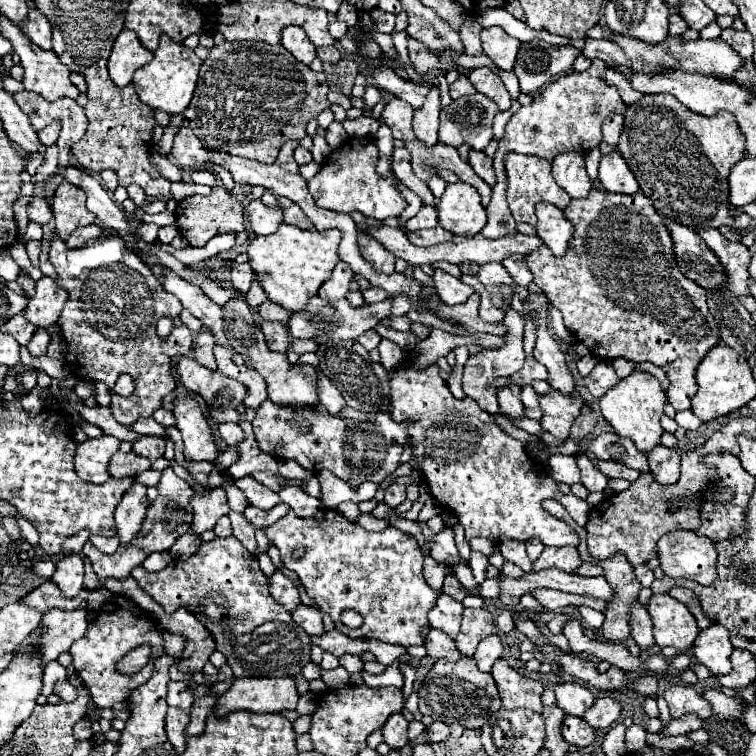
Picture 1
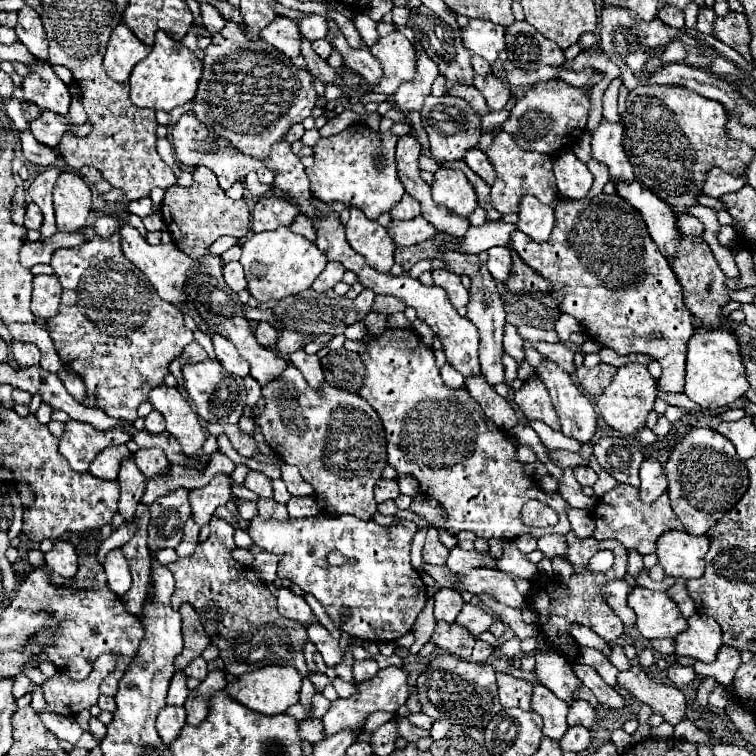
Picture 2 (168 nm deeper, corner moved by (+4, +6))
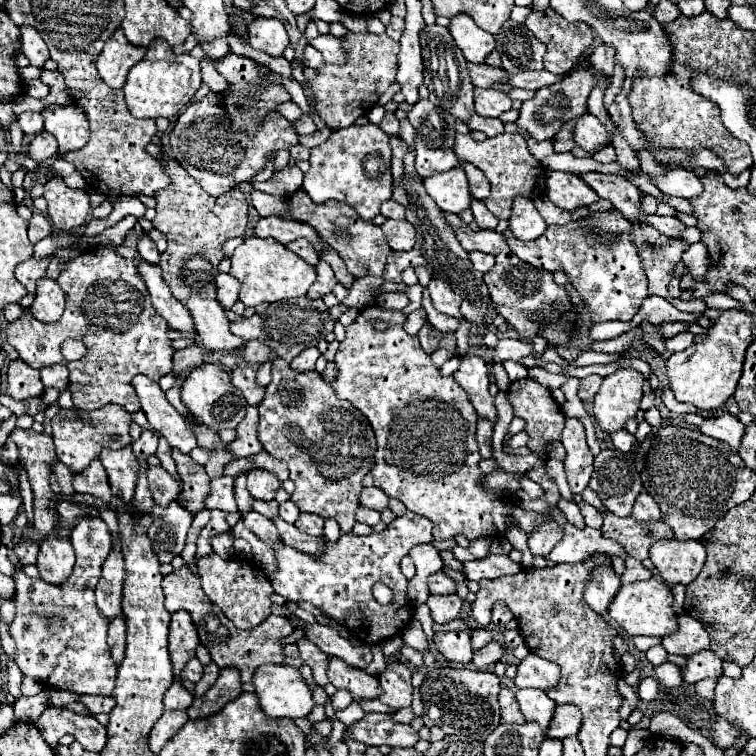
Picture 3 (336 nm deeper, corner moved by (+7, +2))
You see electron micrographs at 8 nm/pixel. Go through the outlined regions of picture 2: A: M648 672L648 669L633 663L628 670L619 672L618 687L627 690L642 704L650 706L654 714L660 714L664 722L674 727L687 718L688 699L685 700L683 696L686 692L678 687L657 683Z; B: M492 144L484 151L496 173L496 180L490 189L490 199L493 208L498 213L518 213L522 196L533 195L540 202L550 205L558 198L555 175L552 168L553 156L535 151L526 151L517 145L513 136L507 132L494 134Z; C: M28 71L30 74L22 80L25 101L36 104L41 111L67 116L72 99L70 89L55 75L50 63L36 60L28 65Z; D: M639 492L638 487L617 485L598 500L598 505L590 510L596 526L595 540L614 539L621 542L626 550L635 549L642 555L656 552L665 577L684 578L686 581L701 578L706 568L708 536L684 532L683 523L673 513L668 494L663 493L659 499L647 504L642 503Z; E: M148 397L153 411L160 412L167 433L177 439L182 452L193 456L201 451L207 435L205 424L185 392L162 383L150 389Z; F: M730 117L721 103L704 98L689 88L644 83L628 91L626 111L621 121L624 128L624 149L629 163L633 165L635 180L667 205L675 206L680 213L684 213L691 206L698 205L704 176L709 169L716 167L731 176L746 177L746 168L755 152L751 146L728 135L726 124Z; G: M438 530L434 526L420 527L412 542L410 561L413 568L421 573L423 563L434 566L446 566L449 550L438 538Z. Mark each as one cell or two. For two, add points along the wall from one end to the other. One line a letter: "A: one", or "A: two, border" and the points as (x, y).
A: one
B: one
C: one
D: two, border (683, 531), (675, 529), (665, 531), (656, 540), (656, 551)
E: one
F: one
G: two, border (428, 528), (421, 545), (422, 563)

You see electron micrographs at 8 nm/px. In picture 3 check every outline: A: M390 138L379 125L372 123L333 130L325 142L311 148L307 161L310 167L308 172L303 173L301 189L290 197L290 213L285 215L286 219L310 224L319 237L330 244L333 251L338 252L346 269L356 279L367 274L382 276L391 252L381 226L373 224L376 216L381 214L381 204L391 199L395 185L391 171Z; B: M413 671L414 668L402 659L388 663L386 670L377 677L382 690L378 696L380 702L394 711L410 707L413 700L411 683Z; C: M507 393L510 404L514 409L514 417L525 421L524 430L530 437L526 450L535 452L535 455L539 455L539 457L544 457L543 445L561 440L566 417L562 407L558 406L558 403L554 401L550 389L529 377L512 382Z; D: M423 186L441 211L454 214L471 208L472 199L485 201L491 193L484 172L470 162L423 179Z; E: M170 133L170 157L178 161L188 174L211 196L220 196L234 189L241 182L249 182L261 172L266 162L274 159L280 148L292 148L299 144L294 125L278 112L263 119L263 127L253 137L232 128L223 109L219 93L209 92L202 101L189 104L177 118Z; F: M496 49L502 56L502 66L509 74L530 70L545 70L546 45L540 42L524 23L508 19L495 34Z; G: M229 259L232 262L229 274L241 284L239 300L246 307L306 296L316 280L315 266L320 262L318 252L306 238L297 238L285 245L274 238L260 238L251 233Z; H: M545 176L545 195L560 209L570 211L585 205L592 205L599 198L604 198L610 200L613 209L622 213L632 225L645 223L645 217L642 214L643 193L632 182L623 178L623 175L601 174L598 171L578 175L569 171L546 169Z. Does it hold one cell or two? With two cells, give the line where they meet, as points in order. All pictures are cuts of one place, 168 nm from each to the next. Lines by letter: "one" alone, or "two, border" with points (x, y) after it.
A: two, border (301, 189), (315, 203), (336, 199), (347, 203), (361, 219), (372, 222)
B: one
C: one
D: two, border (462, 165), (468, 183), (469, 194), (473, 198)
E: one
F: one
G: two, border (287, 245), (288, 248), (314, 266)
H: two, border (579, 175), (588, 186), (599, 197)

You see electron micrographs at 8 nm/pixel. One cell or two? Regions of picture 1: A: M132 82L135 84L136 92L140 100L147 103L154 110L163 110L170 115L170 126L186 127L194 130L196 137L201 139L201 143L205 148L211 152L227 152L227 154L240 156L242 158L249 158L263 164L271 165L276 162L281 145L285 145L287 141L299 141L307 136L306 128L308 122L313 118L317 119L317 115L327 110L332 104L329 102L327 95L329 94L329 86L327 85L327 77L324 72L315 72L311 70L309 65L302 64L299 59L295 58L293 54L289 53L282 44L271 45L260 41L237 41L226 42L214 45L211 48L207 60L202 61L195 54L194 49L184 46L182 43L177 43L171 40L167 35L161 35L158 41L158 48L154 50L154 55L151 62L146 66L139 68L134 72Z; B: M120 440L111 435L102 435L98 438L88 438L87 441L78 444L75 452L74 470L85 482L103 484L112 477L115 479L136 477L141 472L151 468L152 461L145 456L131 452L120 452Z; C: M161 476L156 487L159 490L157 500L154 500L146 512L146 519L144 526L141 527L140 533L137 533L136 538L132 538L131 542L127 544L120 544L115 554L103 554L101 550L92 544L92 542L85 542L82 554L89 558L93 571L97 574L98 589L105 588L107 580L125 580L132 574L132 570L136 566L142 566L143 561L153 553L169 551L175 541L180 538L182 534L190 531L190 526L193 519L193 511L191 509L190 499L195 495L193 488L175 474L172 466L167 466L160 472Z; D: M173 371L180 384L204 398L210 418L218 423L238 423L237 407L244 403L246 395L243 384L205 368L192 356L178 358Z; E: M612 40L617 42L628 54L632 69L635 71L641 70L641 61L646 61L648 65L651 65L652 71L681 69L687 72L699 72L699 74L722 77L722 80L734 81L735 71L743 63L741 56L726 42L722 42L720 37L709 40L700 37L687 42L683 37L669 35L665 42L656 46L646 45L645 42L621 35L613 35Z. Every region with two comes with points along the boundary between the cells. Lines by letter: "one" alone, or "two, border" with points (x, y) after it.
A: two, border (202, 61), (190, 102), (182, 111), (170, 115)
B: two, border (118, 451), (108, 460), (107, 471), (111, 477)
C: one
D: one
E: one

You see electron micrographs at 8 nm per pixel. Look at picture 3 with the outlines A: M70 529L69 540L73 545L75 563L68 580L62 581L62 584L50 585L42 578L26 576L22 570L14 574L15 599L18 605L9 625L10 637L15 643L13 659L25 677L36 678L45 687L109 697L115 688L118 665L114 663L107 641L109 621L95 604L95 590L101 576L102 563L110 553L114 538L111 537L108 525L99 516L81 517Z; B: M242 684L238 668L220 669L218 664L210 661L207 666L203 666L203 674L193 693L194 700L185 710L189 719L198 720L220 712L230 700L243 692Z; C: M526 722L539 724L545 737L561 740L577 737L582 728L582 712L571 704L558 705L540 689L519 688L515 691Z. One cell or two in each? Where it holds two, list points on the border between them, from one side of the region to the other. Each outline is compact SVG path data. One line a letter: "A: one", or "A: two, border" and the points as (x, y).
A: one
B: two, border (220, 669), (216, 679), (205, 692), (195, 697)
C: two, border (557, 706), (549, 721), (547, 736)

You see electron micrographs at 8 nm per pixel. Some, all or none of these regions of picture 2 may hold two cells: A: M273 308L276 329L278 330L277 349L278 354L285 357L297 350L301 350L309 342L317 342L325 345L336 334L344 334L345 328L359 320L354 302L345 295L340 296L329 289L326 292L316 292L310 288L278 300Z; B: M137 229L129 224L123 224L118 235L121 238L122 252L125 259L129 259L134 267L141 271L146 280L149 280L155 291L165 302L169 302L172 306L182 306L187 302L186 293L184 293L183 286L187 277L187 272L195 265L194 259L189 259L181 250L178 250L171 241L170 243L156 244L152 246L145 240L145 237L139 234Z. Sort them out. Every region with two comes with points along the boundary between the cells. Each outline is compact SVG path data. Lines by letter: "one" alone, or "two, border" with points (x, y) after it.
A: one
B: one

